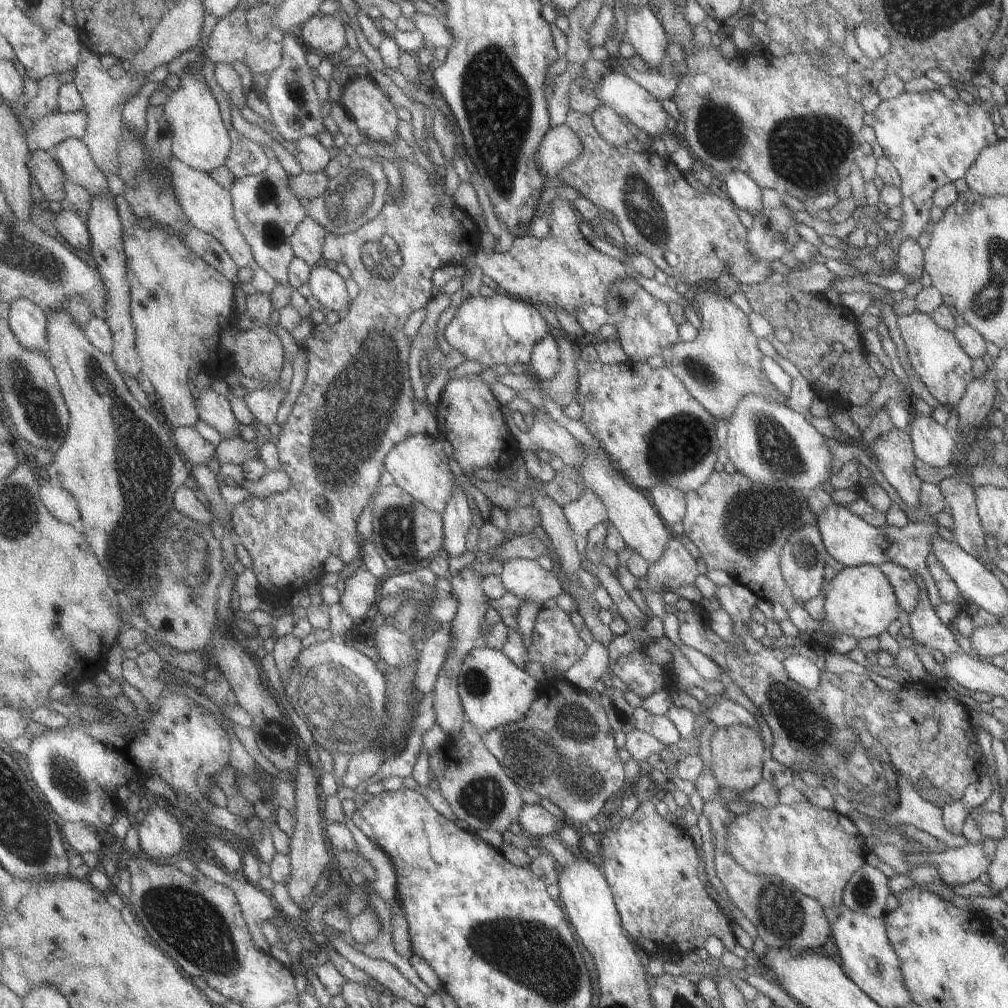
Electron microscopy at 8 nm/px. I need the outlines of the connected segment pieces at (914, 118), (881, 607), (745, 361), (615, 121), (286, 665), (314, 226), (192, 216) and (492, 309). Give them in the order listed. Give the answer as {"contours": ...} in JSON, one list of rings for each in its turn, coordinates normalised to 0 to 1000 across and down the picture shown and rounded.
{"contours":[[[[898,90],[894,95],[876,100],[867,109],[864,127],[868,140],[875,146],[877,156],[889,167],[894,178],[892,188],[896,192],[896,201],[893,202],[897,209],[893,218],[895,226],[889,232],[882,233],[879,241],[873,241],[866,252],[882,269],[888,265],[893,240],[900,235],[910,237],[918,230],[924,217],[924,197],[928,189],[939,182],[946,183],[947,179],[954,178],[970,153],[990,140],[979,106],[983,104],[940,99],[933,90]]],[[[866,561],[837,563],[819,579],[815,590],[817,613],[813,622],[805,629],[805,634],[809,640],[816,642],[823,637],[822,630],[838,629],[852,635],[871,632],[880,626],[881,621],[890,615],[894,608],[881,575],[870,562]]],[[[717,278],[688,286],[688,289],[684,292],[684,297],[686,300],[690,300],[690,308],[696,315],[692,332],[687,338],[673,338],[658,346],[654,353],[659,356],[659,364],[663,365],[669,371],[669,374],[679,381],[683,390],[689,397],[692,397],[692,400],[696,400],[697,405],[703,408],[710,417],[717,416],[720,418],[739,390],[751,390],[757,392],[762,398],[788,404],[785,400],[779,400],[778,398],[782,395],[776,393],[775,389],[766,383],[763,378],[760,378],[757,373],[755,356],[758,351],[752,345],[753,337],[744,328],[742,313],[738,312],[725,297],[718,296],[718,291],[713,292],[713,289],[719,290],[720,286]]],[[[595,104],[586,112],[591,130],[609,146],[621,145],[628,134],[619,123],[618,117],[610,113],[604,106]]],[[[291,629],[274,635],[273,647],[271,649],[281,676],[283,689],[287,695],[289,694],[288,690],[286,690],[287,678],[293,669],[295,658],[302,645],[303,642],[300,639],[300,635],[293,633]]],[[[307,213],[291,235],[294,255],[304,258],[311,266],[320,261],[319,248],[327,230]]],[[[174,154],[168,164],[170,170],[170,183],[172,190],[179,200],[188,223],[204,231],[210,232],[232,256],[238,265],[256,267],[257,263],[251,254],[251,247],[244,239],[243,233],[238,229],[233,216],[233,205],[228,188],[219,185],[207,172],[187,165]]],[[[493,289],[487,296],[464,295],[454,312],[441,325],[440,332],[449,346],[461,350],[464,358],[477,360],[481,366],[490,361],[525,361],[530,343],[547,327],[528,302]]]]}

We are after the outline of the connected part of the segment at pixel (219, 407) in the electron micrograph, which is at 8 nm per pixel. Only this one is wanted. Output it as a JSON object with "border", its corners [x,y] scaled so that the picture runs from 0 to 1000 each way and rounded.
{"border":[[[212,385],[202,387],[195,396],[194,402],[200,417],[206,422],[214,425],[220,434],[226,435],[238,432],[236,426],[236,415],[230,409],[230,401],[228,401],[229,394],[216,391]]]}

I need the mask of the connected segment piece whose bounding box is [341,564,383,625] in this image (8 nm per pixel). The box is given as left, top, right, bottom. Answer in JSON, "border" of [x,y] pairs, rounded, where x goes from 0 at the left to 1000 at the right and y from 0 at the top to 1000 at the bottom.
{"border":[[[361,560],[343,575],[344,583],[340,587],[338,599],[354,620],[365,618],[365,607],[375,597],[379,578],[380,575],[369,569]]]}

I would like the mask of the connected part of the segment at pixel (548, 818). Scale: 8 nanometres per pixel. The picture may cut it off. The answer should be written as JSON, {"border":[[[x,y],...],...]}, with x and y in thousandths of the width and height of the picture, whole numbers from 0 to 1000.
{"border":[[[520,799],[515,807],[515,818],[519,825],[534,833],[543,828],[553,829],[559,817],[537,799]]]}

